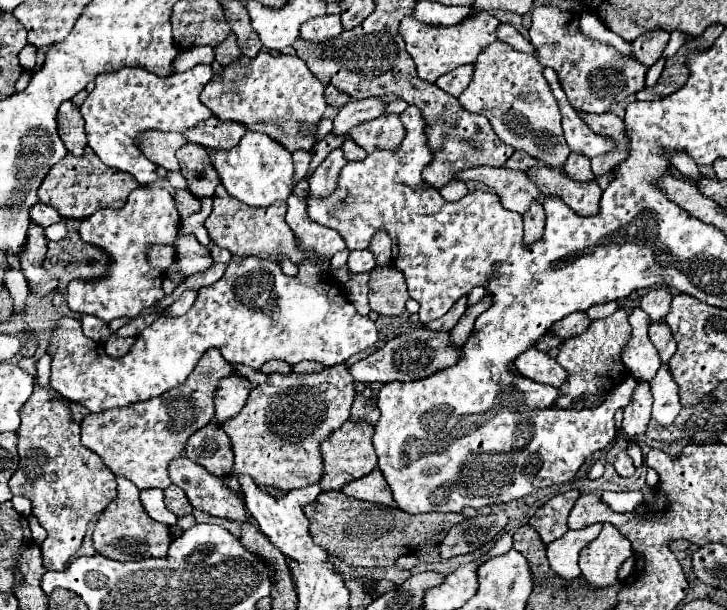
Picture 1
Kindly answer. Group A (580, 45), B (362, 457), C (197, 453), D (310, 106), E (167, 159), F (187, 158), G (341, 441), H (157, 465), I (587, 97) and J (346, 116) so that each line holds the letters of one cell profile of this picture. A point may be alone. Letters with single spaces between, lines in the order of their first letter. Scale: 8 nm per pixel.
A I
B G
C
D
E
F
H
J

